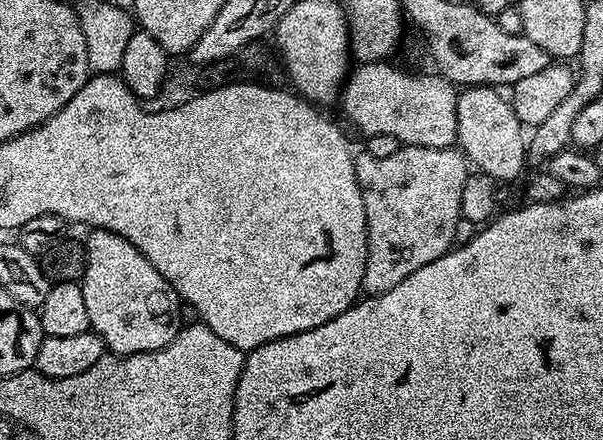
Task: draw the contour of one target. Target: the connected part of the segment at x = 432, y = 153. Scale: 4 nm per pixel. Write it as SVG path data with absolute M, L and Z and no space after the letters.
M408 144L400 146L396 154L391 154L389 158L372 158L372 154L359 151L354 158L354 169L366 215L366 261L362 292L367 297L379 296L392 290L392 286L400 286L400 282L404 282L408 274L420 270L420 266L428 266L450 251L455 243L454 231L462 220L460 190L464 190L468 160L457 147L425 148Z

